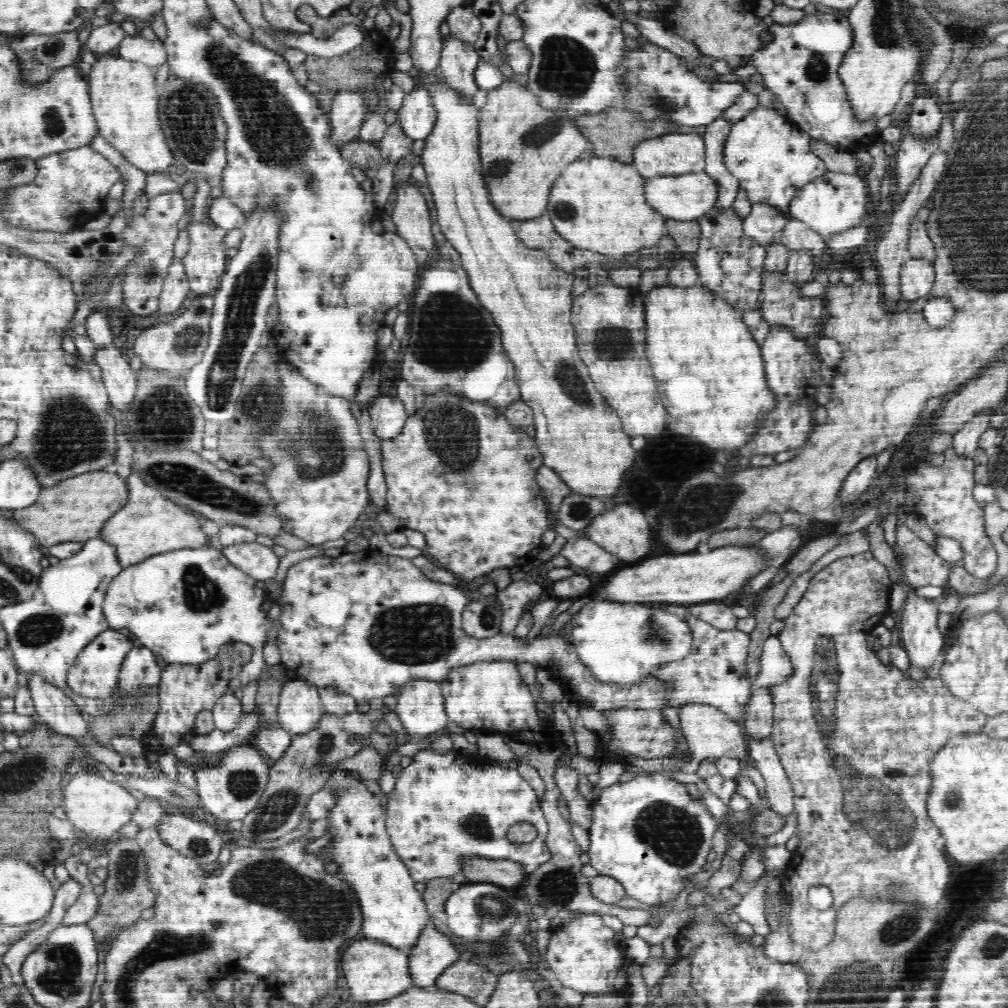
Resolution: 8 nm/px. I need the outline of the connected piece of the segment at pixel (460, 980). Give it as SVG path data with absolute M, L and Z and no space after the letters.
M458 959L437 978L438 988L452 988L452 992L472 996L476 1004L486 1004L492 996L499 979L488 967L476 961Z

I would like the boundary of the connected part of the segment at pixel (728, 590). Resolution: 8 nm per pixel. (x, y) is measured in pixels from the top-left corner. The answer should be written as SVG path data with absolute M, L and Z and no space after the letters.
M732 544L716 547L706 554L684 552L666 554L644 564L616 572L604 588L594 590L602 598L614 602L674 602L674 604L696 604L696 602L721 601L729 598L744 586L752 576L768 569L766 560L756 544Z

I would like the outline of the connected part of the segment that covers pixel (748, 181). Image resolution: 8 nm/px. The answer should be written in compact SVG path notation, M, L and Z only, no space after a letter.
M758 105L742 120L733 124L723 146L723 159L727 169L739 180L741 189L748 193L748 198L757 204L769 204L777 210L789 211L791 204L804 184L826 174L824 161L811 151L812 137L792 121L780 108L768 108Z

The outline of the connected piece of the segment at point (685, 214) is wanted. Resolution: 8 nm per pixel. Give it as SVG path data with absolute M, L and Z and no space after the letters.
M705 170L646 179L644 184L644 197L650 207L656 209L666 219L682 221L698 220L703 214L712 210L718 199L718 192L718 181Z

